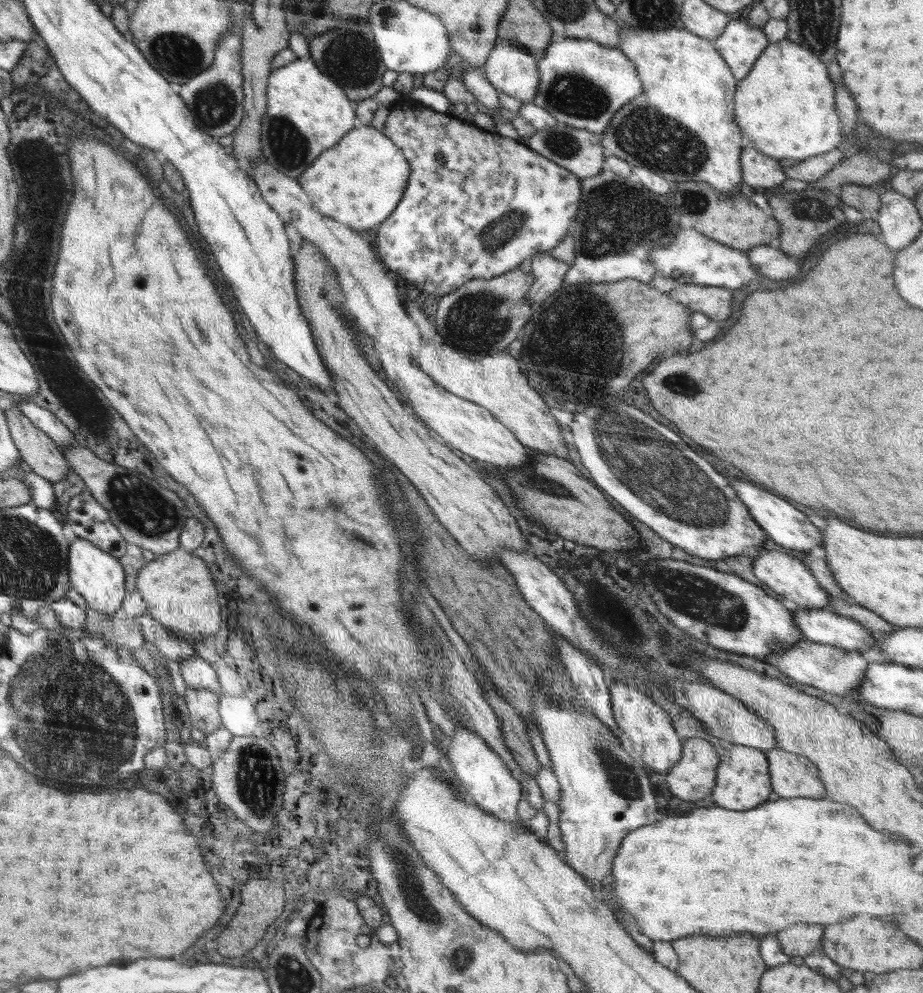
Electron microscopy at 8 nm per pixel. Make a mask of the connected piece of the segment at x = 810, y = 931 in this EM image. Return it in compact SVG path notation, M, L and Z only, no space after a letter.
M796 924L788 930L777 932L781 949L789 956L808 956L821 948L824 926L820 924Z

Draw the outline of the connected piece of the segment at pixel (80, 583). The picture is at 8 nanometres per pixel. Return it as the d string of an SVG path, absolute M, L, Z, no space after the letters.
M74 537L74 544L70 546L70 581L72 586L85 598L89 610L96 610L100 614L114 614L124 601L123 566L113 555L94 546L88 539Z

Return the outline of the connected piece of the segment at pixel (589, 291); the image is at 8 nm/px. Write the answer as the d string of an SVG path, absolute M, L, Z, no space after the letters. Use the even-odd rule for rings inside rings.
M632 278L610 283L568 284L553 292L538 308L529 316L522 330L524 346L521 370L529 385L538 394L542 394L541 397L549 406L560 406L562 410L566 406L572 406L566 410L582 410L582 406L586 406L586 400L594 402L594 398L598 398L602 390L624 390L630 380L656 356L664 352L668 352L668 356L674 356L674 352L688 348L692 342L691 310L672 300L667 293L654 289L649 283Z

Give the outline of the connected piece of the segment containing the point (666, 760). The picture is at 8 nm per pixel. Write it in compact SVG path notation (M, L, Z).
M608 680L611 707L617 726L626 734L632 748L642 756L645 767L657 772L668 772L682 756L683 743L672 727L670 715L648 695L630 687L624 680Z

